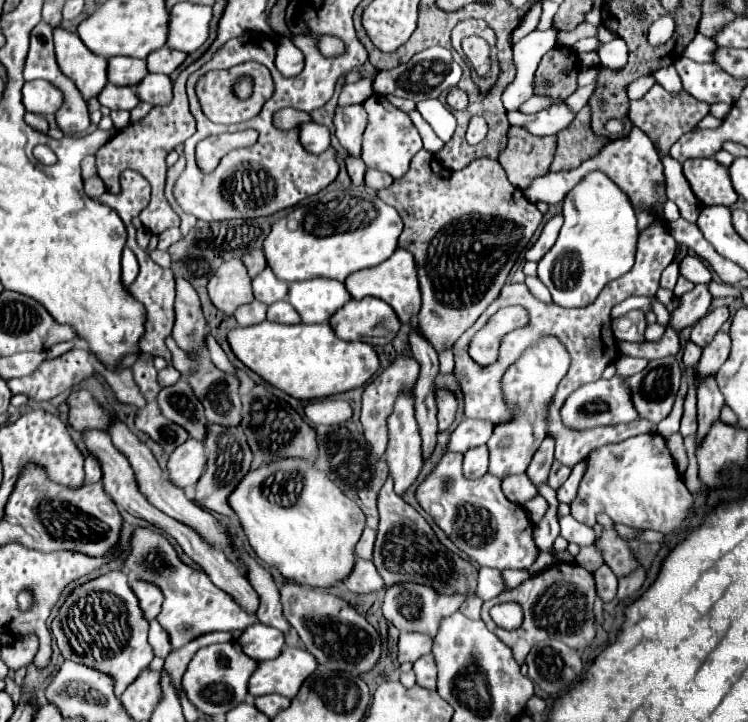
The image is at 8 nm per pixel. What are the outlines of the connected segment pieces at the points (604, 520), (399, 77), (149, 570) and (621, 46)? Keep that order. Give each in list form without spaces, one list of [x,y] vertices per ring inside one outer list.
[[[599,514],[597,522],[603,526],[603,534],[599,538],[599,552],[603,556],[603,562],[613,570],[613,574],[617,578],[625,576],[625,574],[631,574],[639,568],[639,560],[637,556],[629,550],[627,542],[615,532],[613,528],[613,522],[609,520],[609,516],[605,514]]]
[[[433,46],[433,48],[427,48],[419,54],[415,54],[407,64],[379,72],[373,80],[373,90],[377,94],[391,94],[397,98],[407,98],[407,100],[419,102],[425,98],[439,98],[439,94],[443,90],[447,90],[449,86],[457,86],[457,82],[461,80],[461,74],[463,74],[463,70],[453,60],[451,50],[441,48],[441,46]]]
[[[139,528],[135,532],[129,556],[123,562],[123,572],[133,574],[147,582],[155,582],[163,590],[165,600],[159,612],[159,624],[171,634],[173,648],[179,648],[207,632],[245,630],[247,626],[253,626],[259,622],[255,614],[247,614],[229,594],[217,588],[205,572],[193,570],[191,566],[183,564],[177,558],[175,548],[167,542],[167,538],[147,528]]]
[[[617,37],[613,42],[599,46],[596,52],[600,62],[612,70],[619,70],[627,63],[628,48],[623,39]]]

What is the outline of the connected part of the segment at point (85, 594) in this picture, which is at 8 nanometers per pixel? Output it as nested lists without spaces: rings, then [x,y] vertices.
[[[111,570],[71,592],[51,622],[51,632],[63,658],[93,666],[115,678],[117,696],[151,664],[153,648],[147,642],[147,622],[139,610],[127,574]]]

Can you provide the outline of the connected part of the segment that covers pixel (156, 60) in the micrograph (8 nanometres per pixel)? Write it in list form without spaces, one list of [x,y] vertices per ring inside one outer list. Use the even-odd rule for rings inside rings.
[[[163,46],[161,50],[155,50],[153,54],[149,54],[147,58],[147,68],[149,72],[159,72],[159,74],[173,74],[183,60],[187,58],[185,52],[177,52],[169,46]]]

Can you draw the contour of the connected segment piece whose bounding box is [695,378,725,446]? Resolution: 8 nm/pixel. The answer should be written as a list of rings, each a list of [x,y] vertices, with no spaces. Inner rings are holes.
[[[707,378],[705,382],[701,382],[701,386],[697,388],[697,418],[699,418],[699,430],[695,438],[697,446],[703,442],[705,434],[709,432],[709,426],[713,426],[713,422],[719,420],[719,412],[723,406],[725,398],[717,388],[715,378]]]

